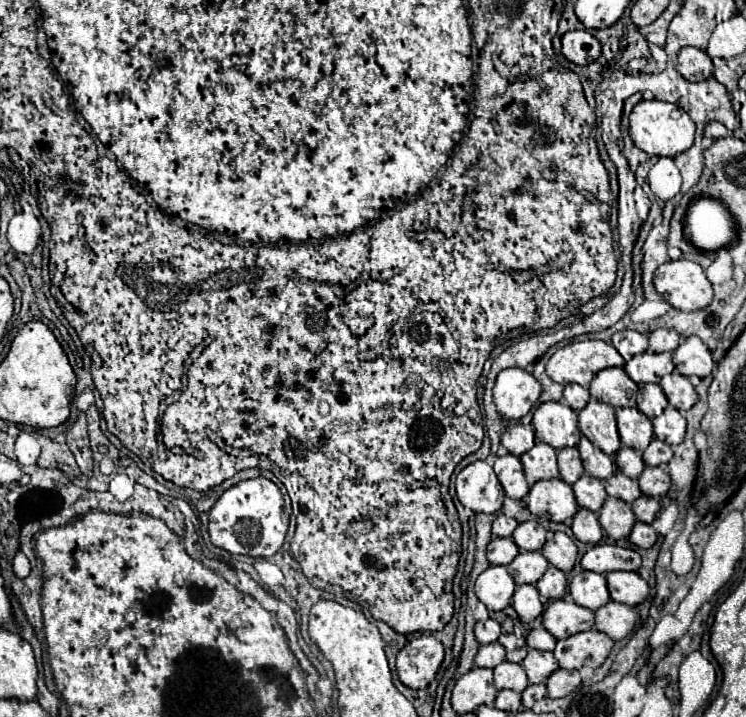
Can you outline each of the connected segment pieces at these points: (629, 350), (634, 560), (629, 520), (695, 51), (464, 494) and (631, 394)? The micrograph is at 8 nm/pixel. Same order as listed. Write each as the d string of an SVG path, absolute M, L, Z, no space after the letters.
M623 330L623 332L615 332L611 336L611 344L615 346L615 350L623 356L625 362L629 362L635 354L641 354L649 348L649 340L645 334L635 332L635 330Z
M595 544L581 558L583 570L591 572L613 572L613 570L633 570L641 568L641 556L631 548L621 548L615 544Z
M607 498L599 512L599 522L611 538L619 540L623 536L629 536L633 524L635 524L635 514L631 510L631 504L623 502L619 498Z
M685 46L681 48L677 58L677 72L689 82L703 82L713 74L713 62L707 52L693 46Z
M477 460L463 468L457 474L455 488L459 502L473 512L495 514L503 506L503 486L495 476L493 466L489 466L485 460Z
M621 366L605 368L591 380L589 394L611 406L635 406L639 386L625 374Z

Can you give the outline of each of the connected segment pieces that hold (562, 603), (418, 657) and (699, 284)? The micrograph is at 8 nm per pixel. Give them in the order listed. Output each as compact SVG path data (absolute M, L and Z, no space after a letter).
M553 600L543 612L543 626L557 638L569 638L577 632L591 630L595 624L593 612L569 600Z
M423 634L411 640L397 654L399 680L413 690L423 690L437 676L443 662L443 644L431 634Z
M679 258L655 270L655 290L683 312L701 310L713 300L713 286L697 262Z

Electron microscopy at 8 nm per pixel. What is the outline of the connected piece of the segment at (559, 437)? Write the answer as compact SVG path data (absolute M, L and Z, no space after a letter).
M545 402L537 406L533 414L533 430L537 440L553 446L555 450L577 446L581 438L577 414L563 402Z

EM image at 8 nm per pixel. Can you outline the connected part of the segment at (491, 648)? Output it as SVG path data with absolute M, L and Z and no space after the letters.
M491 642L491 644L481 646L475 656L475 664L483 666L483 668L495 668L503 660L505 660L505 648L499 642Z

